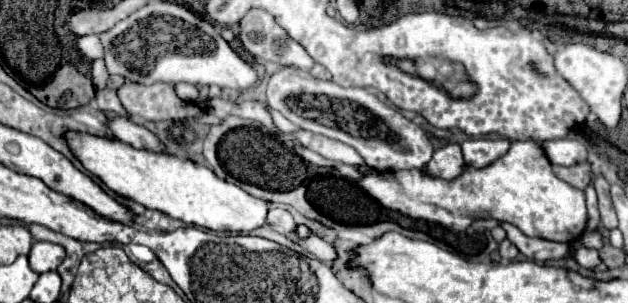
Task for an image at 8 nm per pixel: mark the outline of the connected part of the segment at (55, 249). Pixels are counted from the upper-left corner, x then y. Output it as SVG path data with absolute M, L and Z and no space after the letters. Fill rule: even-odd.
M48 241L34 243L30 249L30 255L28 255L30 267L36 273L46 273L46 271L58 269L58 265L64 261L64 257L66 257L64 247L56 245L56 243L48 243Z

